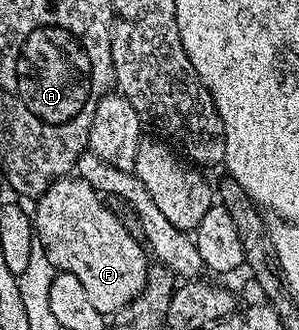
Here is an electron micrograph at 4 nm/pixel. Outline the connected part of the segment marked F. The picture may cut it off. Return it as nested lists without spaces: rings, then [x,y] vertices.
[[[64,178],[62,180],[54,180],[49,187],[43,192],[42,196],[38,197],[37,203],[39,204],[33,208],[33,227],[37,242],[45,250],[45,254],[49,258],[49,262],[59,272],[68,272],[73,274],[74,277],[81,282],[82,289],[85,290],[86,297],[92,302],[92,306],[95,310],[104,314],[114,314],[117,310],[121,310],[129,302],[133,302],[133,298],[137,298],[137,294],[141,294],[141,290],[145,286],[147,281],[147,270],[149,267],[149,252],[146,247],[140,241],[133,238],[133,234],[129,234],[129,230],[125,230],[125,226],[121,226],[121,222],[110,210],[110,207],[105,203],[104,197],[100,195],[93,186],[86,183],[86,181],[80,178]]]

